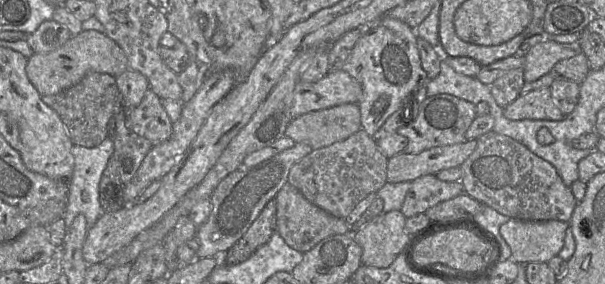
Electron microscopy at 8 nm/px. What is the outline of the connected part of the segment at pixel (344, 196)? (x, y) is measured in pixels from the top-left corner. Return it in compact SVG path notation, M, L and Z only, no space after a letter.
M361 129L343 141L313 149L292 166L288 176L288 184L297 188L315 206L335 217L346 219L361 200L370 193L376 193L387 182L387 162L388 158L379 150L376 139Z

